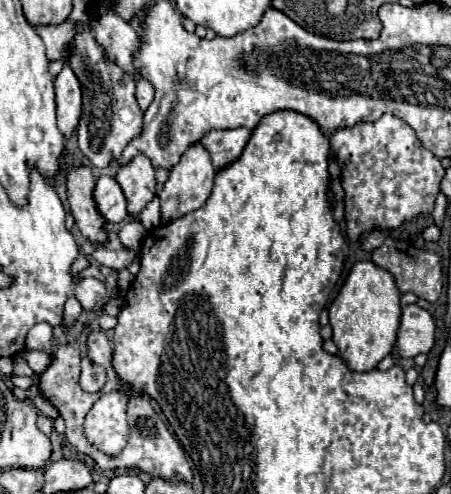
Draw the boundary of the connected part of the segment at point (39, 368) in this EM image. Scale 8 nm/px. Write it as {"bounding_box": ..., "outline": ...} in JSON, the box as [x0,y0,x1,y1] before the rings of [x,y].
{"bounding_box":[26,351,50,375],"outline":[[[28,351],[26,361],[28,361],[28,365],[30,365],[38,375],[50,365],[50,361],[44,361],[44,351]]]}

